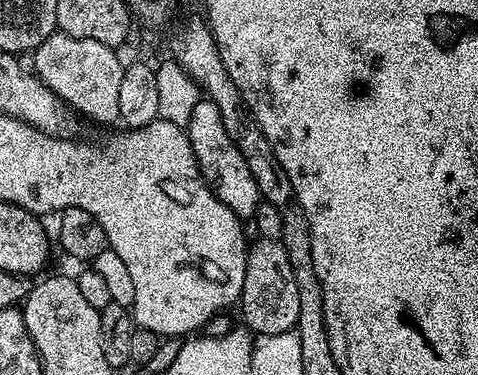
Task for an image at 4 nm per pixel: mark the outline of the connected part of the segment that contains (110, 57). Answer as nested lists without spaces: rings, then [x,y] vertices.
[[[55,33],[32,52],[31,59],[37,78],[42,79],[64,103],[68,103],[78,116],[86,115],[97,123],[116,124],[120,120],[119,85],[125,68],[119,65],[114,48],[99,45],[99,41]]]

